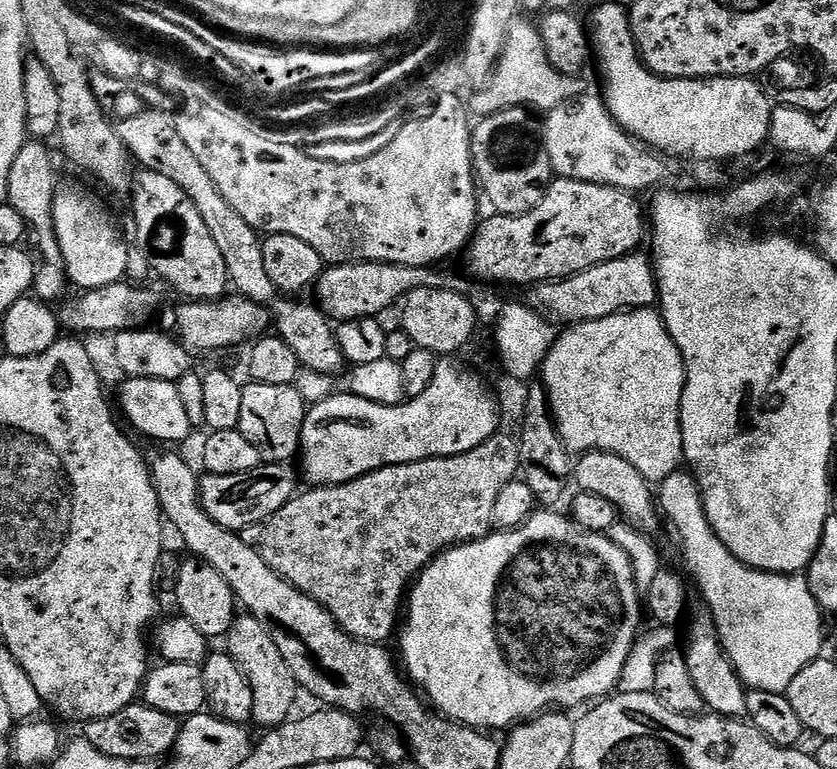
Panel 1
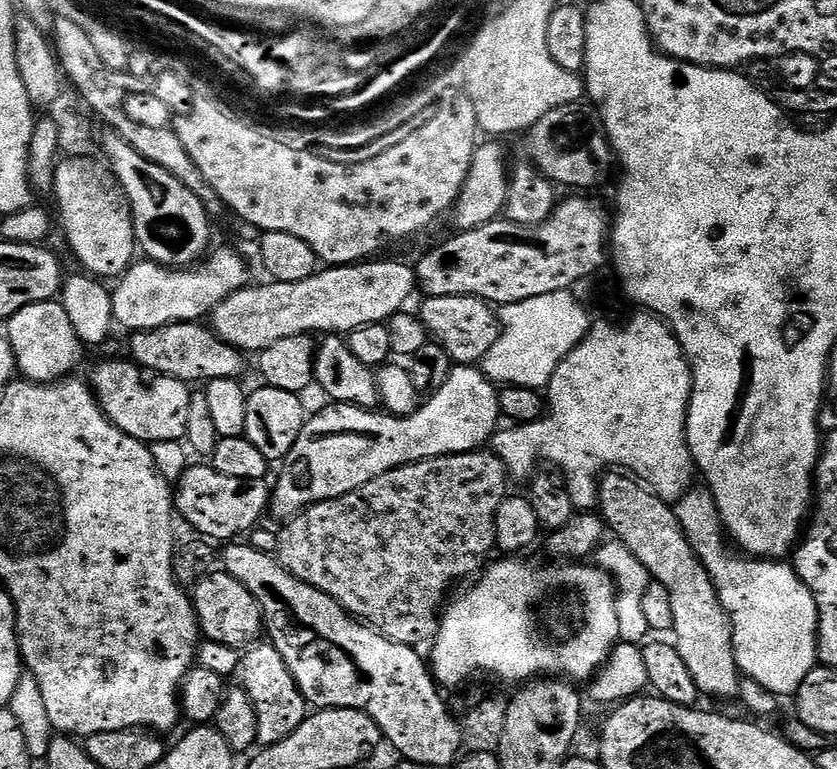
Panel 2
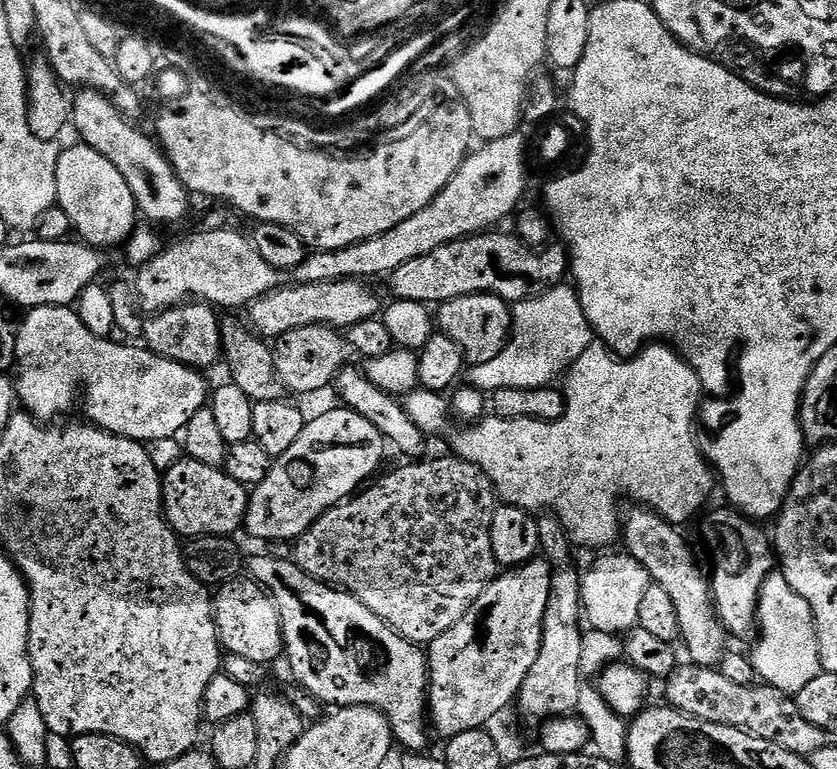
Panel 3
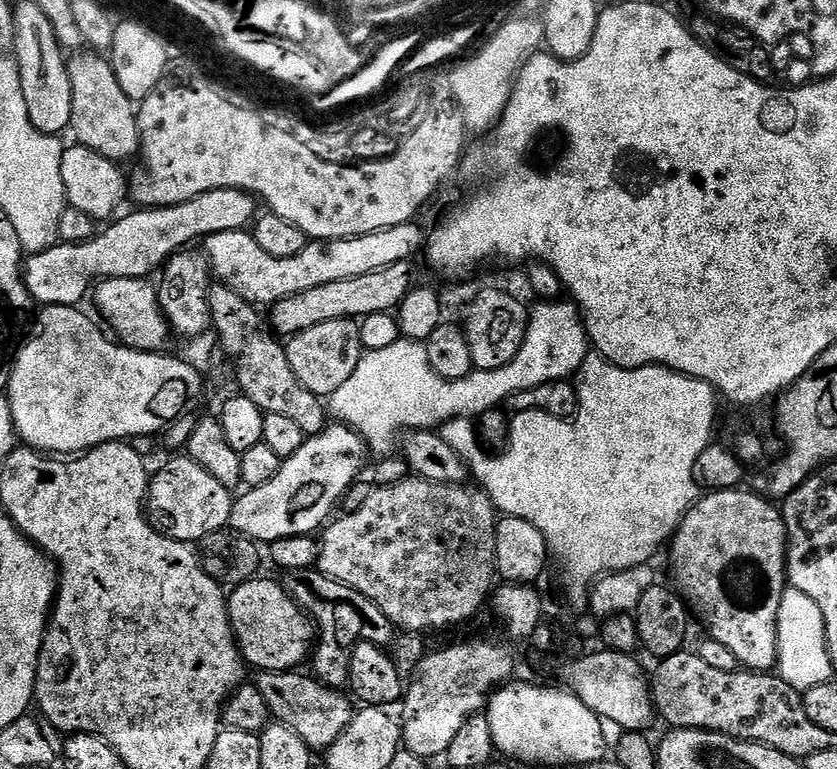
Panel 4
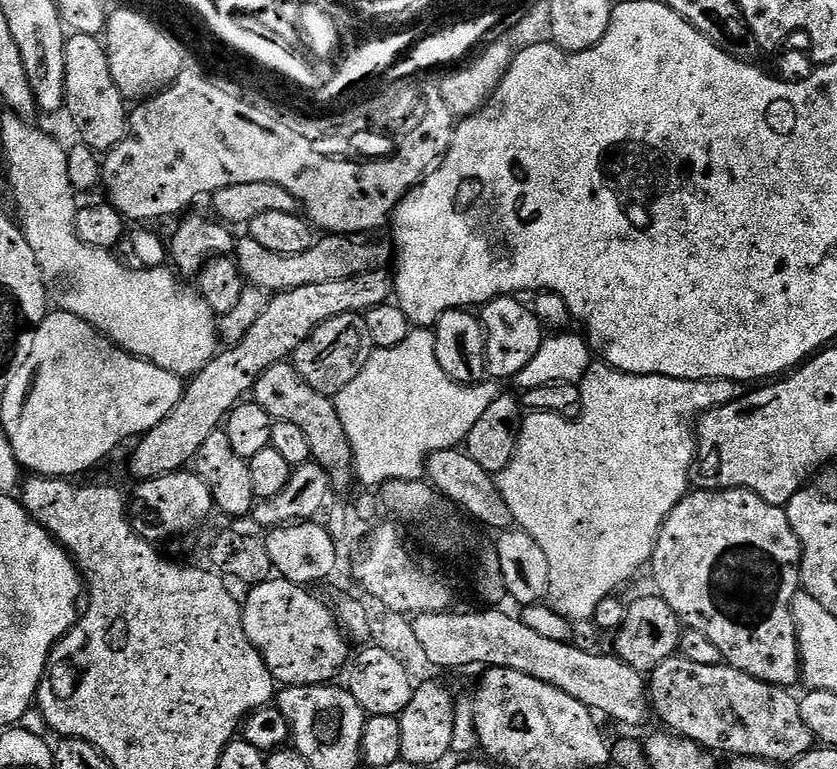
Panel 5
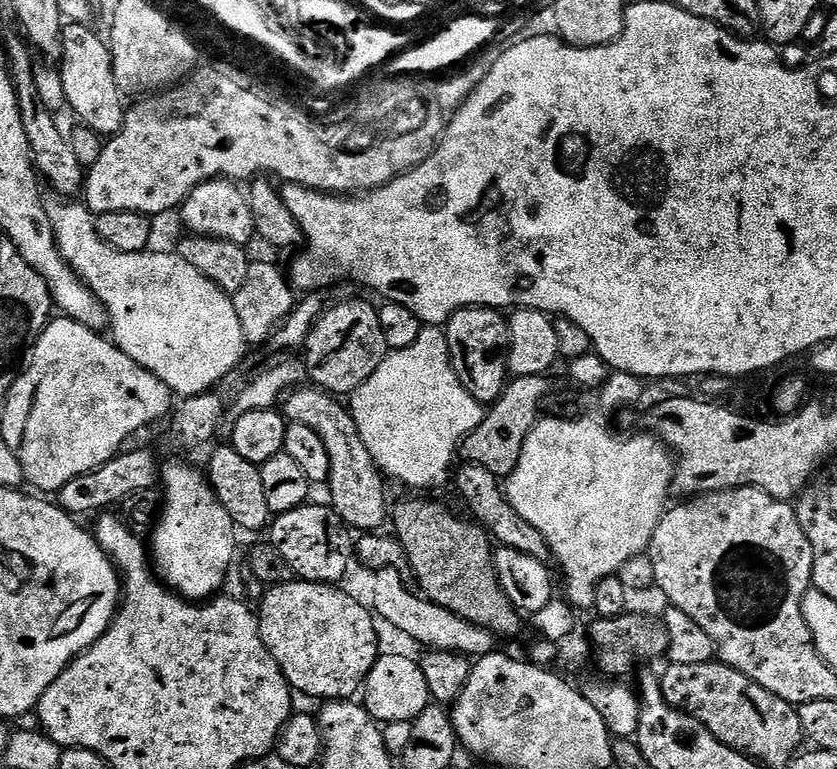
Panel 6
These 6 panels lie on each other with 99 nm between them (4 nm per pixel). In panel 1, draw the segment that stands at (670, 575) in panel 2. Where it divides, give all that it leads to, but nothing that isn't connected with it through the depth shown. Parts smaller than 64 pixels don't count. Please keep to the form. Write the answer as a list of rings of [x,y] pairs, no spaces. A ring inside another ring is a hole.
[[[598,450],[583,453],[573,465],[573,481],[579,491],[606,498],[607,502],[616,508],[617,513],[641,533],[652,534],[652,531],[662,524],[653,485],[618,454]],[[703,615],[693,618],[692,625],[688,628],[688,645],[682,648],[694,687],[701,694],[704,707],[709,713],[733,718],[747,717],[746,698],[749,689],[724,652],[720,635],[716,632],[716,624],[712,621],[711,615]]]

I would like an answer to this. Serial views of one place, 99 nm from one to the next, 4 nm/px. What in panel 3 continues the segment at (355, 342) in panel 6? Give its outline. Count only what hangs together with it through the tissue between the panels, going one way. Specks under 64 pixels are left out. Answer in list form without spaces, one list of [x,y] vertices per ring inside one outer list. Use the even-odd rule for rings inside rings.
[[[311,324],[275,337],[272,357],[276,376],[291,392],[320,392],[331,385],[349,363],[350,349],[347,339],[327,324]]]

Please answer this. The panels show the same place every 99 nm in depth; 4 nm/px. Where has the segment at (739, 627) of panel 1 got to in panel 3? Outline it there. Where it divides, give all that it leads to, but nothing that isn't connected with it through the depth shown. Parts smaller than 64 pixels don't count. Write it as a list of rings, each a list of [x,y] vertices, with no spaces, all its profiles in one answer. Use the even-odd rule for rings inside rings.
[[[778,570],[766,578],[766,582],[760,591],[760,607],[758,609],[758,636],[760,641],[756,644],[756,649],[750,652],[750,659],[756,668],[756,675],[763,683],[770,685],[789,694],[795,694],[806,686],[806,682],[814,682],[814,678],[820,675],[820,651],[816,641],[816,627],[810,606],[806,598],[802,598],[794,590],[790,590],[790,582]]]

